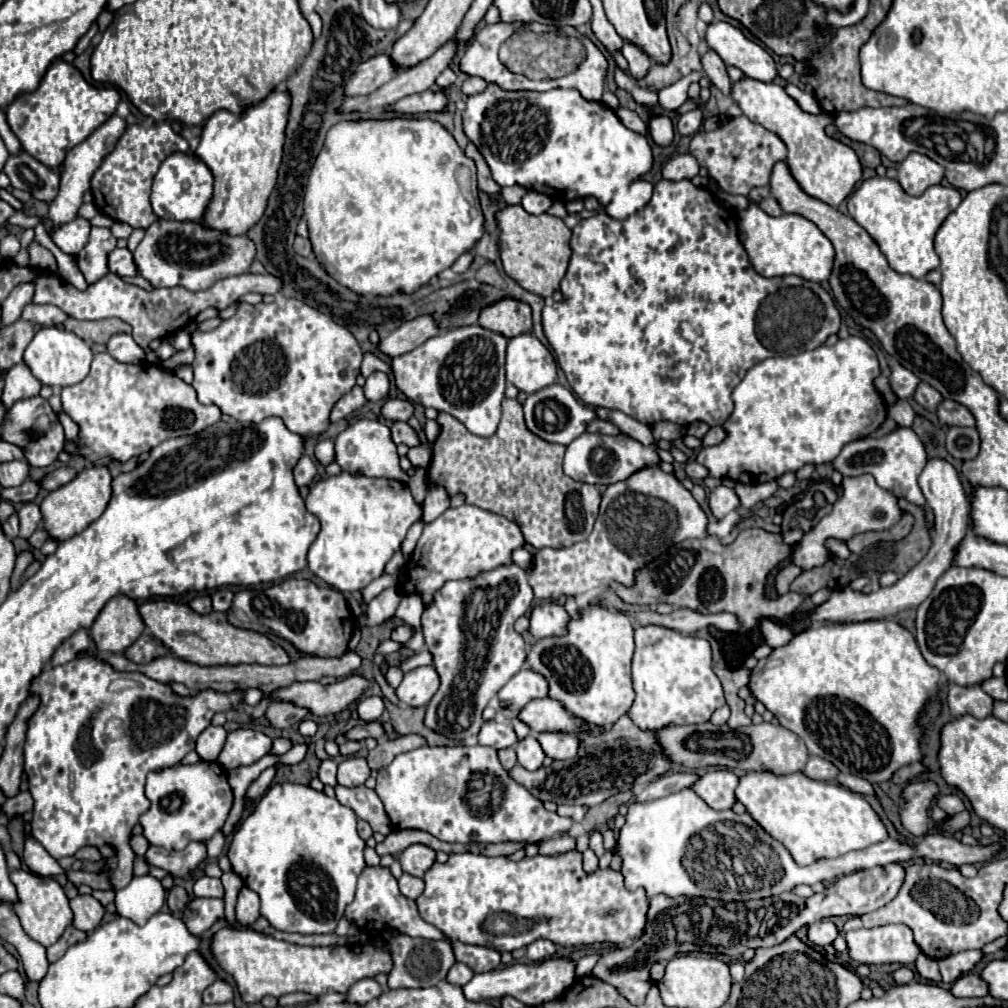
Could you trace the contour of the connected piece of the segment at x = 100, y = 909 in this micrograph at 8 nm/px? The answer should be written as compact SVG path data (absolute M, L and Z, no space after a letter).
M76 896L74 900L70 900L70 908L74 912L74 926L84 930L84 932L92 932L100 926L102 916L106 912L106 908L94 898L94 896Z

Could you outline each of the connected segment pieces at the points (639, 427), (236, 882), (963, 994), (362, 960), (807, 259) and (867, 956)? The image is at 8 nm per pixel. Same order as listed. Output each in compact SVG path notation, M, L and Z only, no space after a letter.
M596 408L596 414L598 414L598 418L604 418L608 422L616 424L624 434L636 438L638 442L648 444L648 446L654 444L652 432L650 432L650 428L646 424L642 424L642 422L638 422L638 420L622 414L622 412L612 412L612 410L606 410L606 408Z
M228 872L228 874L222 874L222 884L224 884L224 903L225 913L224 918L238 924L235 917L235 906L237 902L238 892L240 888L244 886L244 882L240 880L240 876L234 874L234 872Z
M964 974L964 976L960 976L960 980L956 980L952 984L950 992L960 998L974 998L974 996L986 996L988 986L978 974Z
M222 928L214 934L212 952L220 966L230 972L238 984L244 1002L260 1002L266 994L282 996L290 992L306 992L322 996L326 992L346 992L362 978L374 978L380 972L390 972L392 958L386 950L372 944L352 946L298 946L276 940L256 930L230 930Z
M756 202L738 214L738 236L744 244L754 270L762 276L800 276L806 280L828 280L834 264L834 248L830 240L810 220L796 214L768 216Z
M886 924L844 934L850 956L860 964L914 964L922 954L906 924Z

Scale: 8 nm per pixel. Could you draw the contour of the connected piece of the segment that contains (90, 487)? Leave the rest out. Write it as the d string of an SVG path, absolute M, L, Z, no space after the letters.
M90 466L84 468L74 480L64 484L62 488L48 492L44 502L40 504L42 516L46 520L46 530L56 540L68 540L74 534L80 534L92 520L100 518L104 508L108 506L108 500L112 498L112 474L108 466Z

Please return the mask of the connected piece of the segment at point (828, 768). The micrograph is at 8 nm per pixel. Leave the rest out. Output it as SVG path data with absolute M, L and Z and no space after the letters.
M810 756L810 758L808 758L808 764L806 764L806 768L804 768L804 774L806 774L808 778L812 778L812 780L832 782L832 780L836 780L836 776L840 774L840 770L838 770L832 762L828 762L828 760L824 760L824 758Z

